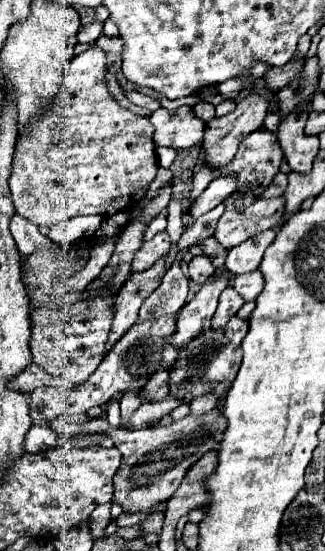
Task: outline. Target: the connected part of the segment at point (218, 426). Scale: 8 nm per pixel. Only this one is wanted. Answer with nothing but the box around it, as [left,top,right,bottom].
[46,408,224,512]

